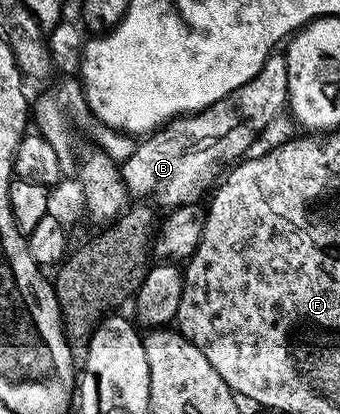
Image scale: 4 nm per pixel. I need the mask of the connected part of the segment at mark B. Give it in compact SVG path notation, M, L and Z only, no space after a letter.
M275 51L256 76L224 95L224 99L216 99L216 103L199 113L167 121L161 129L143 136L135 144L132 155L120 165L127 194L134 199L150 199L154 193L153 200L159 206L166 205L167 210L189 206L209 183L209 169L216 168L218 161L225 159L230 137L264 132L273 123L274 116L287 105L288 63L281 52Z

